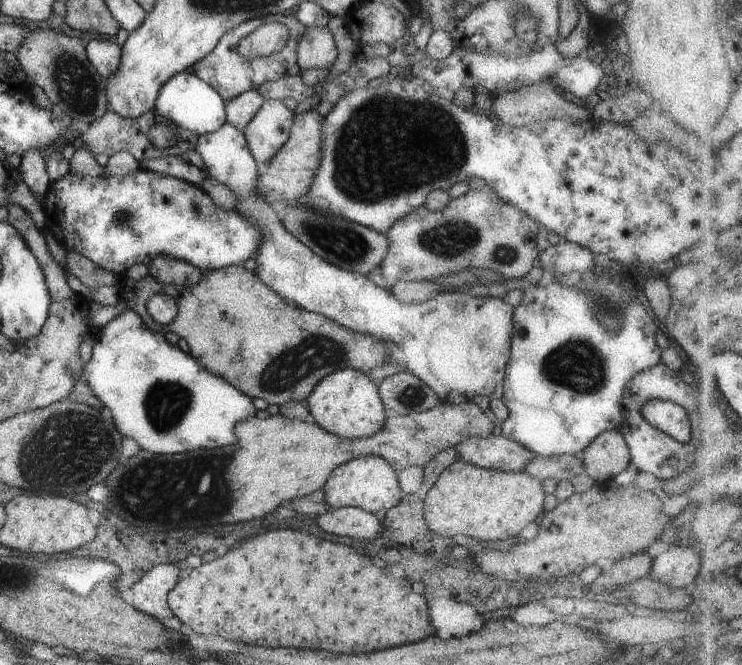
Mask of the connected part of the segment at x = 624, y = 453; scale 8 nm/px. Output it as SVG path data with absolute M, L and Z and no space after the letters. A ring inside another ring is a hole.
M617 430L601 432L593 440L590 440L589 445L582 452L584 472L589 476L589 479L597 484L616 482L621 470L630 464L628 447L623 436Z

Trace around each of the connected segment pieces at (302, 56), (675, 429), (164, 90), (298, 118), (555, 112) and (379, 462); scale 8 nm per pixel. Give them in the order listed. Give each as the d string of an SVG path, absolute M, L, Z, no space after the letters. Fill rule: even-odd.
M305 26L297 40L296 64L298 70L330 68L337 57L332 33L324 27Z
M662 397L650 399L646 405L647 422L656 430L667 434L679 443L686 443L691 438L689 418L685 408L664 400Z
M190 69L173 74L169 80L161 84L152 110L155 114L171 120L175 126L193 132L197 136L209 134L226 122L225 106L219 94L195 77Z
M312 108L301 114L294 114L294 120L289 128L289 135L281 148L271 156L271 160L257 171L257 194L268 203L287 200L295 202L303 192L309 190L311 178L319 166L319 136L321 136L321 117Z
M549 78L539 82L539 84L535 82L535 84L529 84L529 86L519 86L519 88L511 90L511 92L493 97L491 106L486 113L494 117L498 122L501 122L501 124L513 127L528 125L531 122L543 121L549 118L569 118L573 122L591 118L589 110L585 110L584 107L565 100L561 91L551 84Z
M361 455L337 465L322 484L328 507L359 507L368 513L393 508L404 495L397 482L397 473L386 460L375 455Z

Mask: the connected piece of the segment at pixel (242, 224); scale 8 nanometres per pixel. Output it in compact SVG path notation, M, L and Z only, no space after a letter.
M139 169L135 172L125 174L125 176L109 176L102 174L97 177L77 177L71 174L69 171L65 176L59 178L55 182L50 182L47 192L41 202L42 209L45 216L45 230L50 232L56 242L65 250L77 253L78 255L84 256L87 260L96 264L103 270L112 272L115 275L124 274L132 264L143 263L146 266L149 261L157 255L165 255L171 259L184 260L186 263L196 266L202 272L212 271L213 269L225 268L229 265L237 265L238 262L243 262L247 258L253 258L255 249L257 248L258 242L260 241L259 228L247 218L247 216L241 216L237 210L229 208L223 208L223 206L217 206L213 200L209 198L209 195L202 191L199 186L190 184L189 182L171 178L171 176L165 176L159 174L159 172L151 171L148 169Z

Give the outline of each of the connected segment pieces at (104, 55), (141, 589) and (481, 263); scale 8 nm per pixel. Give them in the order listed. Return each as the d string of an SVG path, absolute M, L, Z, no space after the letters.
M91 37L84 48L87 59L97 74L108 79L113 76L113 72L117 72L121 62L121 48L117 44L99 37Z
M159 563L131 586L132 607L156 620L173 616L166 596L181 578L181 572L174 563Z
M488 188L469 189L466 194L451 199L441 210L431 212L423 204L413 212L409 212L407 216L398 218L391 228L384 232L388 246L384 257L378 265L369 269L365 276L375 286L386 291L389 291L398 280L435 282L434 279L437 276L455 273L463 268L489 269L498 272L503 280L519 279L529 272L533 261L538 259L537 229L539 225L513 204L503 202Z

